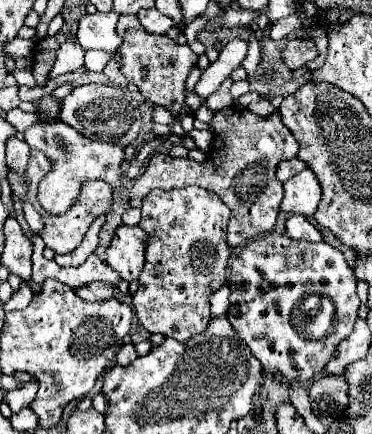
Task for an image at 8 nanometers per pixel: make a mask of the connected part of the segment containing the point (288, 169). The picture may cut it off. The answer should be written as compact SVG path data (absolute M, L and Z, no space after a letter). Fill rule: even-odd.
M298 158L288 160L288 162L282 162L282 164L278 166L278 170L276 170L276 178L284 184L288 178L296 176L296 174L298 174L298 172L302 172L304 168L306 168L306 164L304 164L304 162L300 162Z

